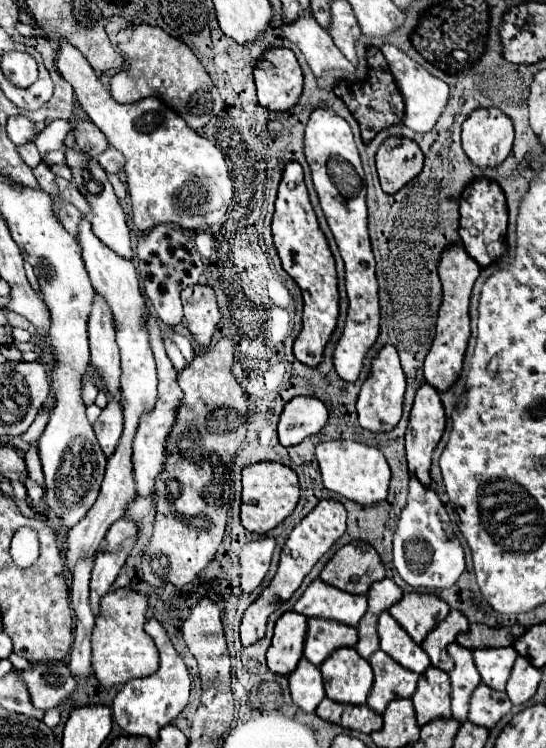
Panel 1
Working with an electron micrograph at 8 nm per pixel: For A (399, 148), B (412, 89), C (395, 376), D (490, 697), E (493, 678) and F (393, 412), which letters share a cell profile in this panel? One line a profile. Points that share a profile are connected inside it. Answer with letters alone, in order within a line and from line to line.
A
B
C F
D
E

